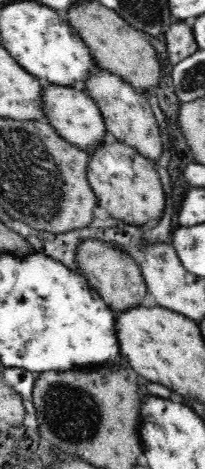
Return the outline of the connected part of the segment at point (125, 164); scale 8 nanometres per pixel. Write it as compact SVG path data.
M107 137L90 153L86 174L99 206L114 219L140 226L148 220L160 220L164 215L166 196L155 165L130 145Z

